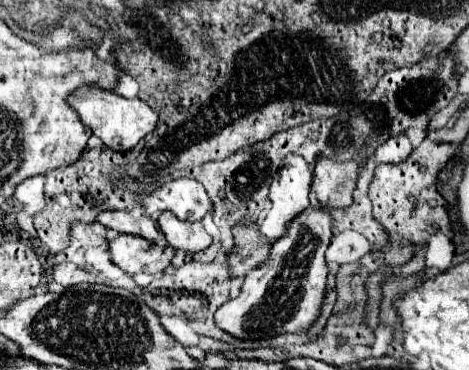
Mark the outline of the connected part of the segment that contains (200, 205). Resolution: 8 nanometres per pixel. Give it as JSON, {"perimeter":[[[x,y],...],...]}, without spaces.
{"perimeter":[[[174,179],[148,197],[140,197],[146,213],[170,211],[182,221],[200,221],[214,211],[214,203],[206,195],[204,187],[194,179]]]}

